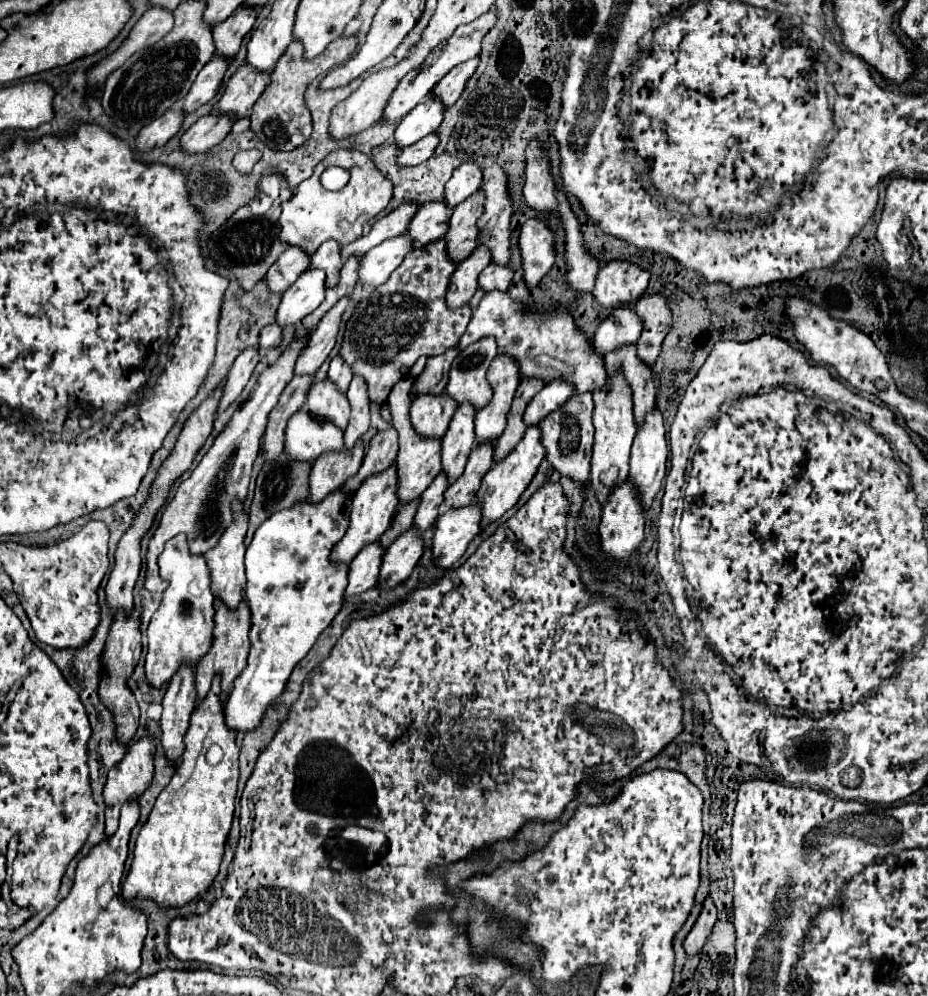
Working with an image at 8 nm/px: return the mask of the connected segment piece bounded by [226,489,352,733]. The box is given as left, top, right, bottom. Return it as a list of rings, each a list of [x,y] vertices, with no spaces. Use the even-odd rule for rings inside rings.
[[[342,489],[332,491],[330,495],[326,495],[326,499],[318,503],[312,503],[310,499],[298,501],[290,509],[270,515],[258,527],[252,543],[246,549],[248,583],[244,595],[252,611],[252,629],[250,629],[252,645],[246,669],[236,677],[226,701],[226,723],[238,733],[246,733],[246,729],[256,729],[260,725],[266,707],[284,691],[296,663],[308,655],[318,635],[332,623],[332,619],[342,607],[344,591],[348,585],[348,565],[332,561],[330,553],[348,529],[350,501],[352,497],[346,495]]]

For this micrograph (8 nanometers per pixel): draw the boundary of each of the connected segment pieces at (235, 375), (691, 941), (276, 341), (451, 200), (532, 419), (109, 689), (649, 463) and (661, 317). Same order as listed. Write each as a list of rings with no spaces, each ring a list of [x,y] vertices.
[[[248,347],[238,355],[238,359],[234,361],[234,365],[232,365],[232,369],[224,381],[224,395],[222,395],[218,413],[222,413],[242,393],[254,367],[258,365],[258,361],[260,361],[260,349],[258,347]]]
[[[708,895],[704,899],[704,907],[702,907],[702,911],[700,911],[700,915],[698,915],[692,931],[684,939],[684,949],[686,949],[688,955],[696,955],[696,953],[702,951],[702,945],[706,943],[706,939],[708,939],[714,923],[716,923],[716,907],[712,903],[712,897]]]
[[[278,323],[274,325],[266,325],[266,329],[262,329],[260,333],[260,349],[270,349],[280,345],[282,341],[282,327]]]
[[[462,163],[454,169],[450,181],[446,183],[446,203],[456,207],[466,197],[476,193],[482,185],[482,169],[476,163]]]
[[[554,379],[546,383],[544,389],[530,401],[524,413],[526,427],[538,425],[542,417],[546,417],[546,413],[552,413],[554,409],[558,409],[558,405],[562,405],[562,401],[570,399],[572,395],[574,395],[574,385],[566,379]]]
[[[132,607],[132,611],[124,611],[120,609],[114,617],[114,623],[110,627],[110,635],[108,635],[108,643],[106,643],[106,655],[102,657],[104,661],[104,669],[106,669],[106,677],[102,679],[100,685],[100,699],[106,703],[106,707],[114,713],[114,723],[116,723],[116,733],[118,739],[122,743],[130,743],[136,729],[138,729],[138,703],[134,699],[134,693],[128,689],[128,677],[132,675],[138,659],[140,659],[140,651],[142,651],[142,643],[140,643],[140,615],[142,615],[142,607]]]
[[[658,407],[646,413],[646,419],[638,425],[632,457],[630,457],[630,479],[640,489],[640,501],[644,509],[650,509],[654,495],[666,473],[668,443],[662,413]]]
[[[644,293],[634,303],[634,309],[644,321],[642,335],[636,341],[638,355],[646,363],[654,363],[658,359],[658,355],[660,355],[662,341],[664,341],[666,333],[672,327],[672,311],[670,311],[668,301],[666,301],[666,297],[662,293],[654,293],[654,295]]]

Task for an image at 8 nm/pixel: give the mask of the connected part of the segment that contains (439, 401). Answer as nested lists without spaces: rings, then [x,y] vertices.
[[[446,393],[418,395],[412,401],[410,419],[414,429],[426,437],[442,437],[456,411],[456,401]]]

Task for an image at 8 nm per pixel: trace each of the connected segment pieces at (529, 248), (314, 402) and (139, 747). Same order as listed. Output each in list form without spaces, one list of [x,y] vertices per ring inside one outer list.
[[[528,219],[520,233],[520,251],[524,259],[526,285],[534,287],[552,269],[556,231],[542,219]]]
[[[330,379],[316,381],[310,387],[306,405],[314,417],[332,421],[340,429],[346,429],[348,417],[350,417],[350,403],[346,393],[336,389],[336,385]]]
[[[144,735],[136,741],[132,741],[124,759],[110,769],[108,781],[106,781],[104,791],[102,791],[104,805],[106,805],[106,835],[112,835],[118,829],[120,805],[124,805],[124,801],[128,801],[132,795],[142,795],[148,789],[148,783],[152,781],[152,775],[154,775],[154,763],[152,761],[154,761],[156,745],[158,745],[158,741],[152,735]]]

